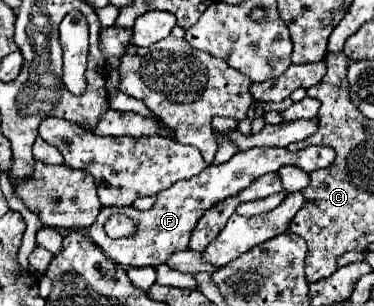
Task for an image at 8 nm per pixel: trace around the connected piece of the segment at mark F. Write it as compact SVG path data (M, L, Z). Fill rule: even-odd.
M259 147L259 149L249 149L245 153L235 153L227 163L207 165L203 169L203 173L199 173L191 179L179 181L179 183L171 185L169 189L165 189L163 193L159 193L155 205L149 211L141 213L141 211L135 211L133 207L103 207L99 217L95 219L95 225L91 225L91 229L85 229L85 233L117 265L123 265L123 267L147 267L147 265L157 267L159 263L165 263L171 253L187 249L189 235L191 235L193 227L197 225L199 217L209 207L213 207L215 203L223 201L225 197L235 195L241 189L249 187L257 177L261 177L265 173L271 173L271 171L277 171L283 165L297 165L303 171L309 173L309 171L323 169L323 167L331 165L333 159L335 159L335 151L329 149L329 147L307 147L307 149L297 151L297 153L291 153L283 147ZM113 213L121 213L125 217L131 217L139 225L139 233L135 233L135 237L123 237L123 239L107 237L103 225Z

